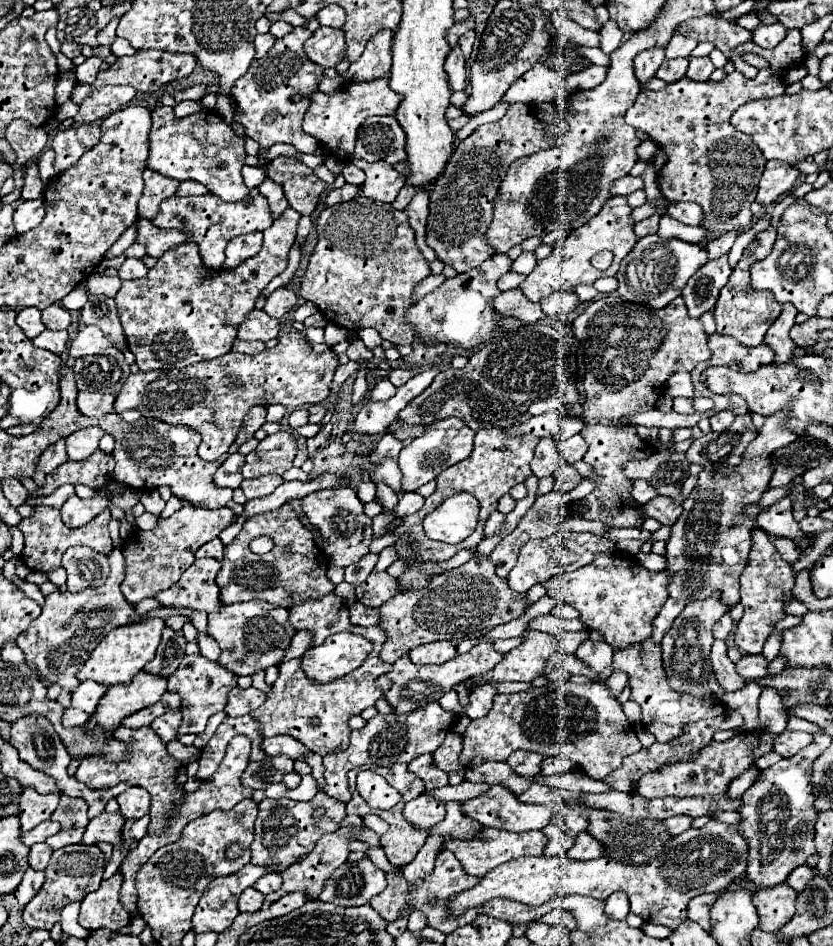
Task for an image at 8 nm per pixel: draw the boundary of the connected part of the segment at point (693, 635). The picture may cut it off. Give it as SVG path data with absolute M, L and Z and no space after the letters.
M714 592L706 600L694 600L690 602L680 616L674 620L670 632L662 640L662 658L664 658L664 668L670 680L670 686L678 692L692 694L692 696L704 696L704 698L714 698L720 700L724 696L724 690L716 682L712 662L710 662L710 648L714 642L712 636L712 626L714 622L730 612L728 604L720 602L720 592Z

